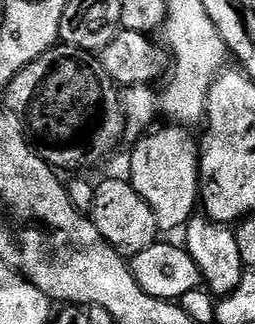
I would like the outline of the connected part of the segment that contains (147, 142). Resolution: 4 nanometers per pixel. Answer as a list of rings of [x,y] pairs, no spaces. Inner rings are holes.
[[[161,125],[147,130],[130,155],[130,184],[148,201],[159,232],[185,228],[200,207],[200,143],[182,125]]]

